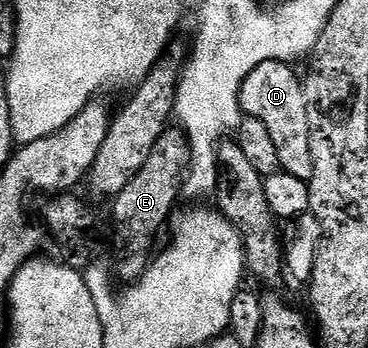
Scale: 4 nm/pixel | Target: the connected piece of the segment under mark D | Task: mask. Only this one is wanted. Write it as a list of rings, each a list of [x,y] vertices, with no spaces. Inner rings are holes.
[[[273,60],[272,62],[260,62],[238,91],[238,107],[242,116],[251,116],[258,119],[264,125],[268,134],[272,134],[272,142],[276,142],[276,151],[280,153],[282,171],[293,174],[295,178],[309,182],[312,178],[312,149],[308,143],[308,106],[302,89],[303,77],[293,72],[291,65],[285,60]]]

